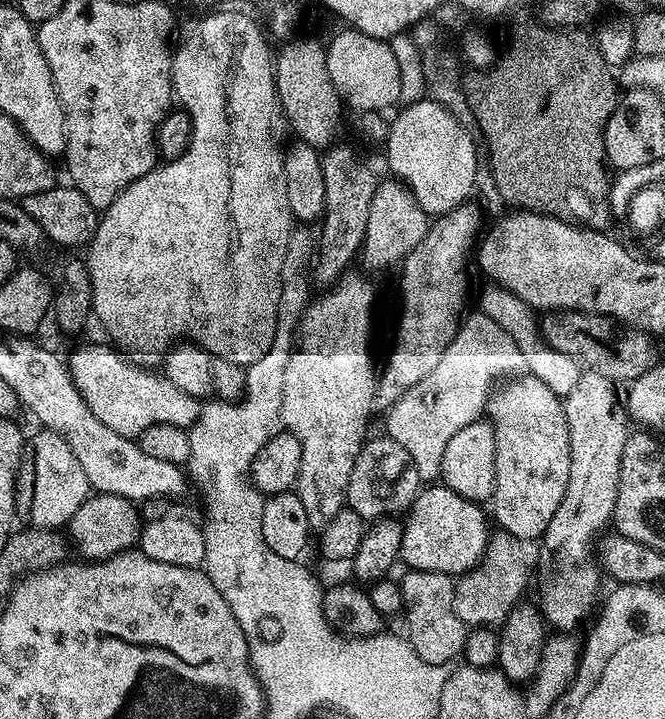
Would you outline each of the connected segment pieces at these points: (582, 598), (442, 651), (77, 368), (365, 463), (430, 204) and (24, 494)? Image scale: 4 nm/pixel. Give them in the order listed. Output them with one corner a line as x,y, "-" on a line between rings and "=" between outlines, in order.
588,370
562,400
570,430
570,482
566,482
566,494
562,494
562,502
554,510
554,518
550,518
539,545
538,607
545,621
556,630
576,630
572,628
588,615
591,617
597,607
596,591
602,572
594,559
594,541
605,531
604,523
613,519
616,495
620,492
622,450
630,435
630,417
616,388
609,376
=
405,571
404,580
399,581
404,595
402,616
408,619
406,639
413,650
427,664
447,664
455,661
464,651
466,625
454,614
453,577
441,572
=
88,344
85,348
76,348
72,352
72,357
67,357
68,373
72,376
74,386
80,392
80,397
94,410
94,414
110,430
118,430
118,434
139,438
144,431
159,423
170,423
185,429
191,428
193,422
198,418
202,404
195,400
186,390
178,390
174,382
170,382
163,374
156,376
152,372
147,372
144,368
135,368
132,364
127,364
119,351
111,352
108,348
103,348
100,344
=
380,434
377,440
369,439
365,443
364,449
354,462
354,474
350,474
346,504
365,522
372,522
377,518
388,518
411,508
412,501
421,487
422,481
410,454
387,434
=
429,98
401,107
399,111
396,121
391,121
386,141
391,175
408,185
429,218
445,216
465,203
477,187
477,141
476,144
472,141
473,133
460,125
444,105
=
39,430
33,436
27,437
24,446
24,455
20,462
20,470
16,477
16,511
24,516
29,525
33,528
54,528
63,529
71,520
74,510
82,506
82,502
87,500
90,495
88,479
83,472
78,458
74,458
74,450
66,446
64,439
57,432

